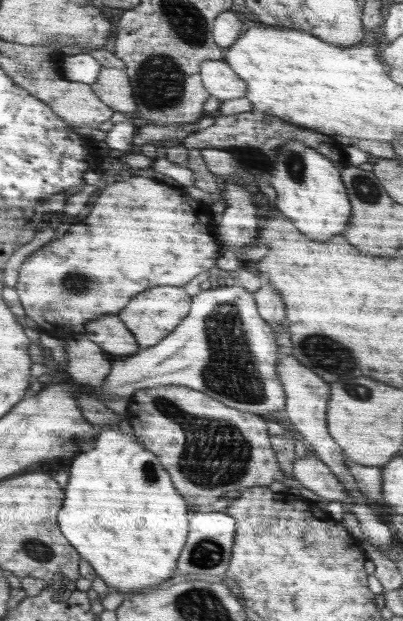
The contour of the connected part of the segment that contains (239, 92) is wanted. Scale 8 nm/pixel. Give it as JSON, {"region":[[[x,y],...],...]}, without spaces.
{"region":[[[204,61],[200,67],[200,74],[210,96],[218,98],[221,102],[246,97],[245,80],[242,80],[225,61]]]}

